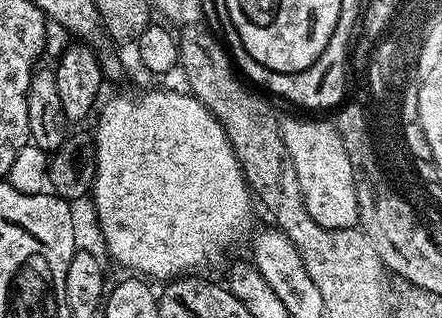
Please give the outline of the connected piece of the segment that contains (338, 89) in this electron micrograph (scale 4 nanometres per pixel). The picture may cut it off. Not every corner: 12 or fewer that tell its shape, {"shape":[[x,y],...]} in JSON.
{"shape":[[337,22],[313,66],[271,71],[251,54],[232,61],[246,81],[295,106],[334,109],[356,24]]}

